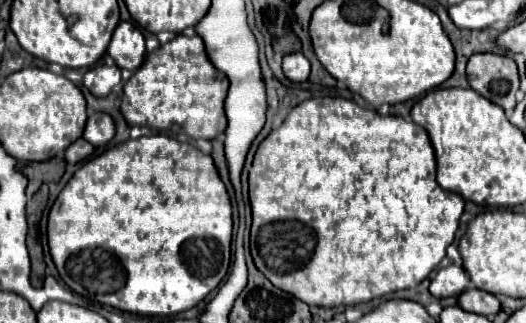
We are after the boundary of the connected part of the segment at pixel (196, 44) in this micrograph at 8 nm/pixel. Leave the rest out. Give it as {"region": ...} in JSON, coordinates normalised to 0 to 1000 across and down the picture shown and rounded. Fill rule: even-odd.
{"region":[[[340,105],[325,130],[283,161],[272,204],[249,235],[234,272],[230,347],[249,390],[279,390],[291,402],[325,402],[359,378],[367,433],[405,433],[432,396],[428,303],[435,248],[405,211],[394,180],[390,136],[378,111]]]}

